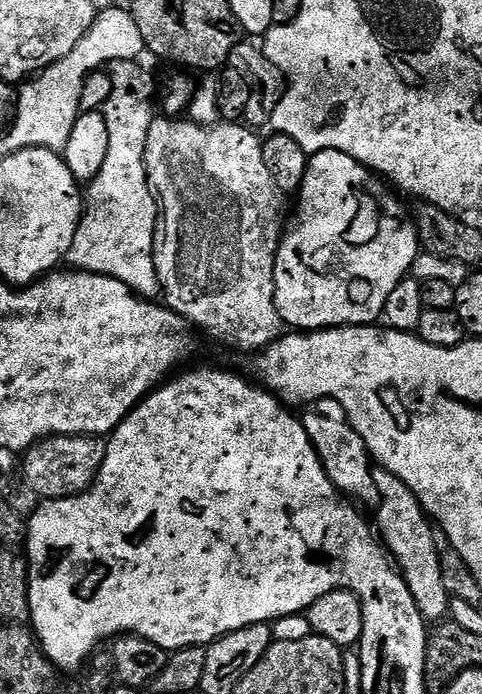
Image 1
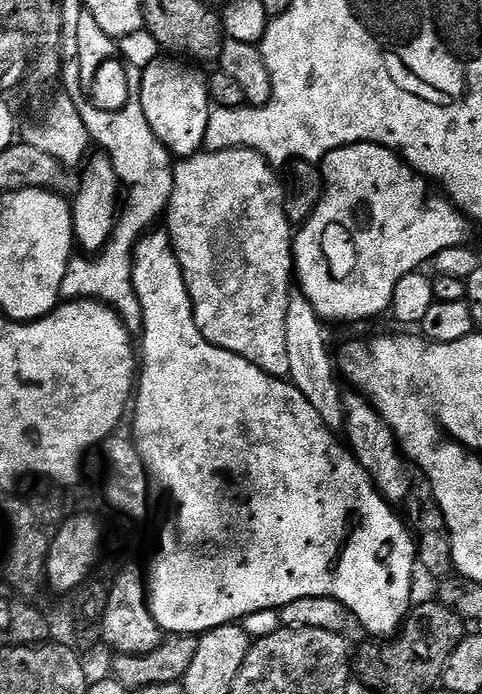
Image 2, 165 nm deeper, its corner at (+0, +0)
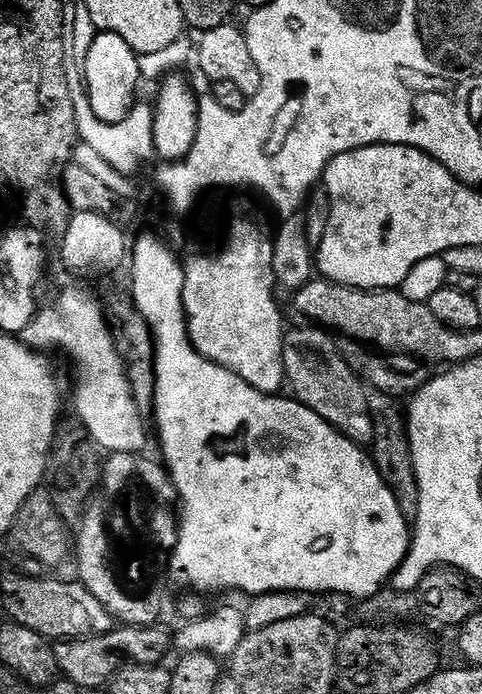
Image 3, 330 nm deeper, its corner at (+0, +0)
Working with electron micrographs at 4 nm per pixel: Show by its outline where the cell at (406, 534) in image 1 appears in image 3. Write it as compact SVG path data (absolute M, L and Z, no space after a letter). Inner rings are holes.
M304 326L301 332L289 331L284 338L284 375L287 383L298 394L301 404L305 404L314 414L328 420L343 431L344 435L361 446L371 445L374 426L368 413L368 392L363 379L354 371L351 363L343 355L336 353L337 341L327 331L316 326Z

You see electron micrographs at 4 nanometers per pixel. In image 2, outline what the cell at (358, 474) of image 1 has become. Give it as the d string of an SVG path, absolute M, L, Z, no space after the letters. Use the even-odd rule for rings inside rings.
M293 293L288 299L286 312L286 354L289 355L290 365L287 377L289 383L318 411L326 426L338 432L345 422L344 392L340 390L336 364L333 355L332 358L330 356L322 327L323 321L304 294Z

